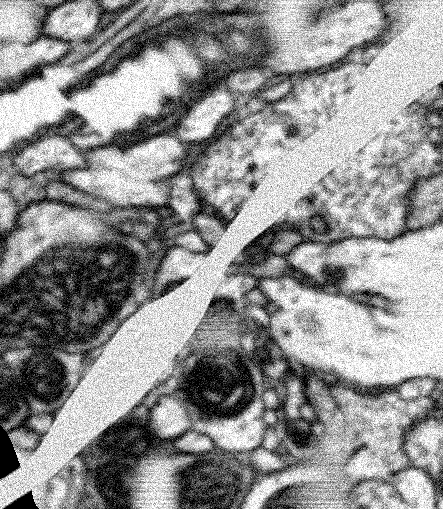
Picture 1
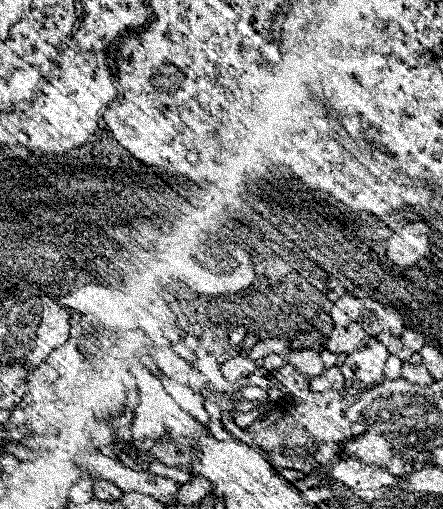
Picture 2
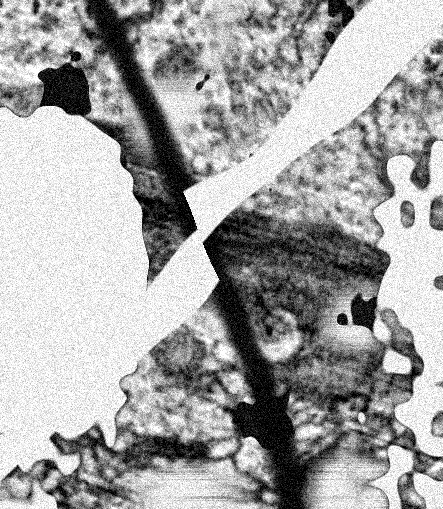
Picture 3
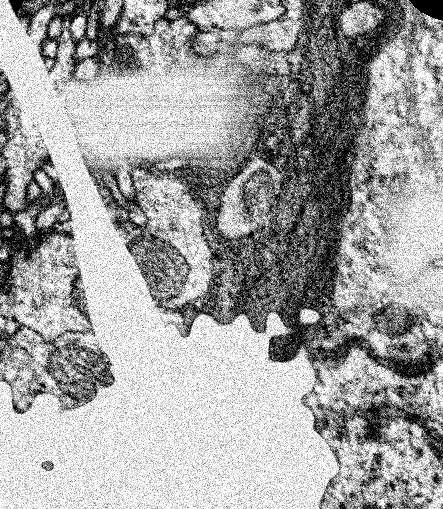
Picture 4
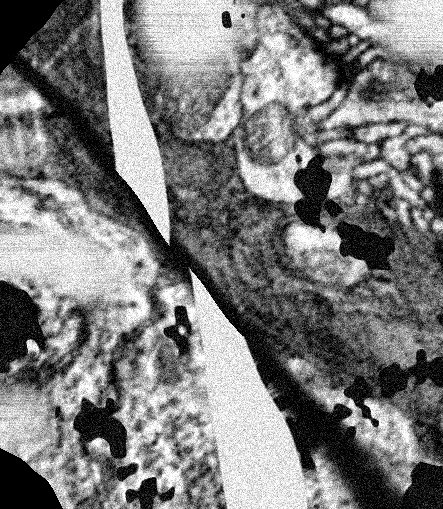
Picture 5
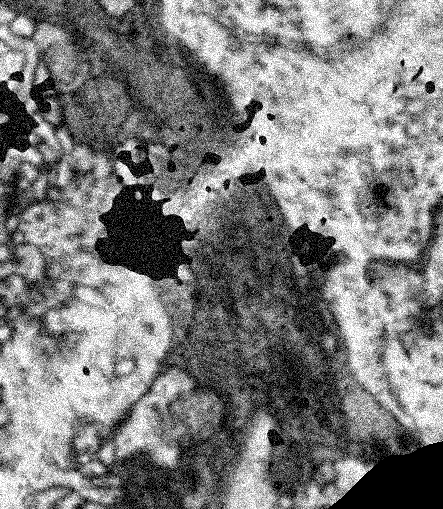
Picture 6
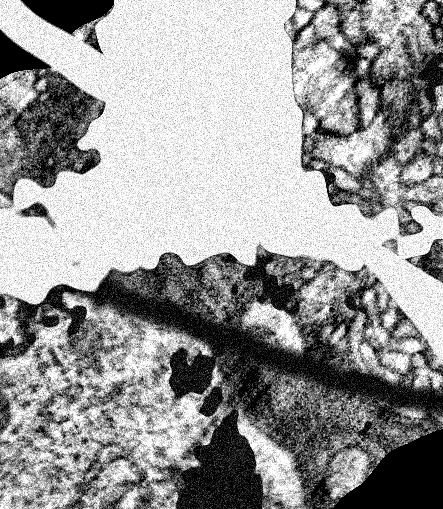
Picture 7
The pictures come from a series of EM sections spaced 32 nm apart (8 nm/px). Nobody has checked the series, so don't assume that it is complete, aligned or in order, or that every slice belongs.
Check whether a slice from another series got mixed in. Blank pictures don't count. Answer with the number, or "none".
1

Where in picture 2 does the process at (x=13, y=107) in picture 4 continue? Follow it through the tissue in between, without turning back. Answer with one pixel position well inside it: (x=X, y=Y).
(x=243, y=478)

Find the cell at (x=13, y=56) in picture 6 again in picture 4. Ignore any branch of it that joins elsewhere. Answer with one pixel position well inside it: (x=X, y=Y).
(x=232, y=7)

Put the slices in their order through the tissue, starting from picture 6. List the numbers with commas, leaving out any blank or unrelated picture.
6, 7, 3, 2, 5, 4

